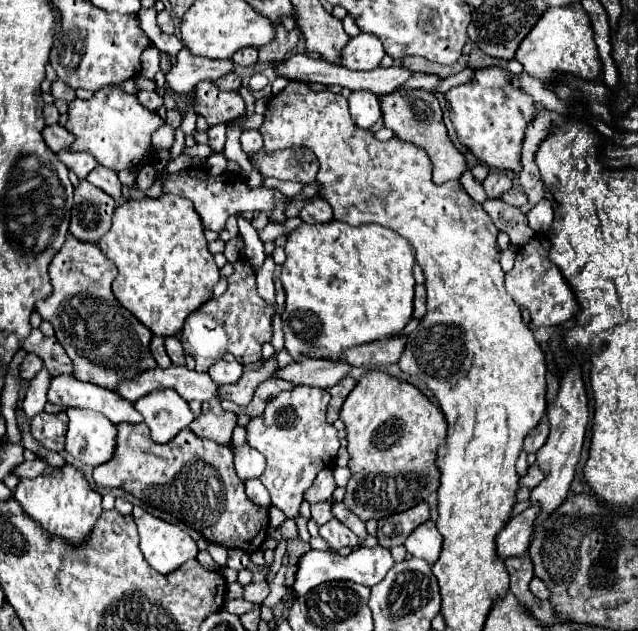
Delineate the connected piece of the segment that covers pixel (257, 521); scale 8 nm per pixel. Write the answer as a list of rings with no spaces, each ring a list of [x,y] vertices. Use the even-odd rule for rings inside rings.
[[[145,423],[119,425],[115,457],[95,467],[93,479],[99,487],[119,487],[143,503],[171,513],[201,533],[209,543],[253,553],[261,549],[267,537],[269,507],[259,507],[247,499],[245,485],[233,469],[231,449],[215,441],[199,439],[189,429],[183,429],[169,443],[159,445],[151,441]],[[179,473],[181,483],[173,483]]]

